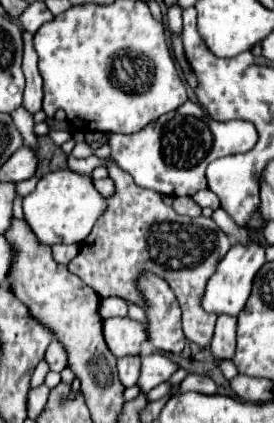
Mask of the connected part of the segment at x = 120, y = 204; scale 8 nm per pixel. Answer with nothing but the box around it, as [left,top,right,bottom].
[68,161,232,347]

